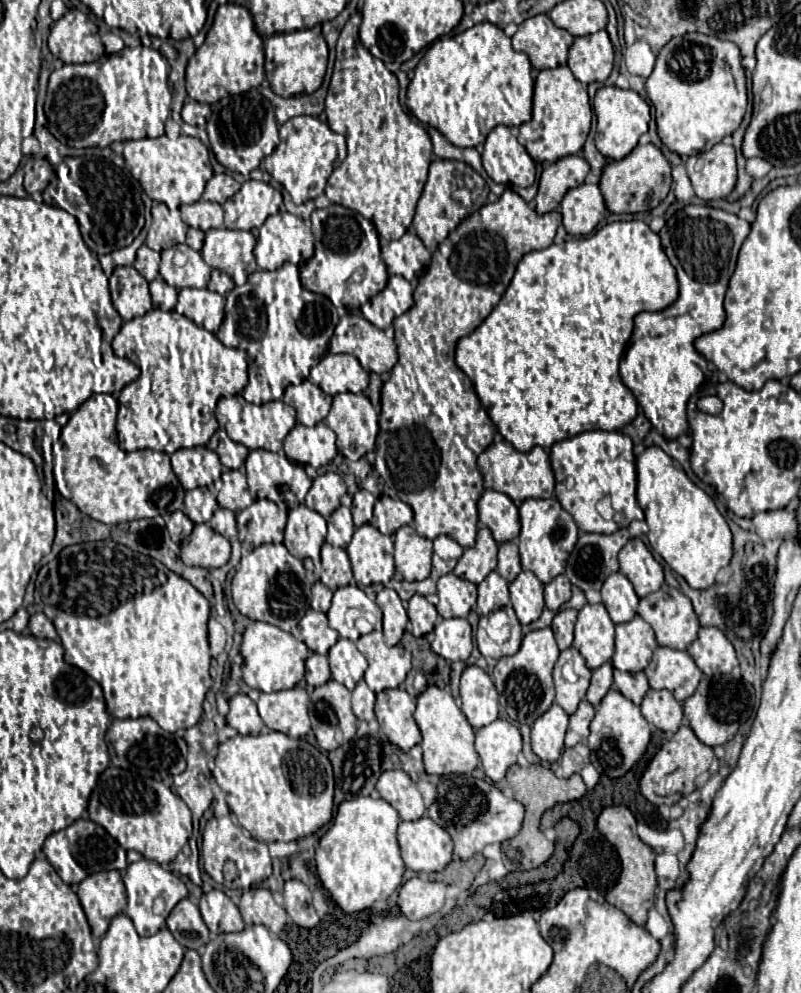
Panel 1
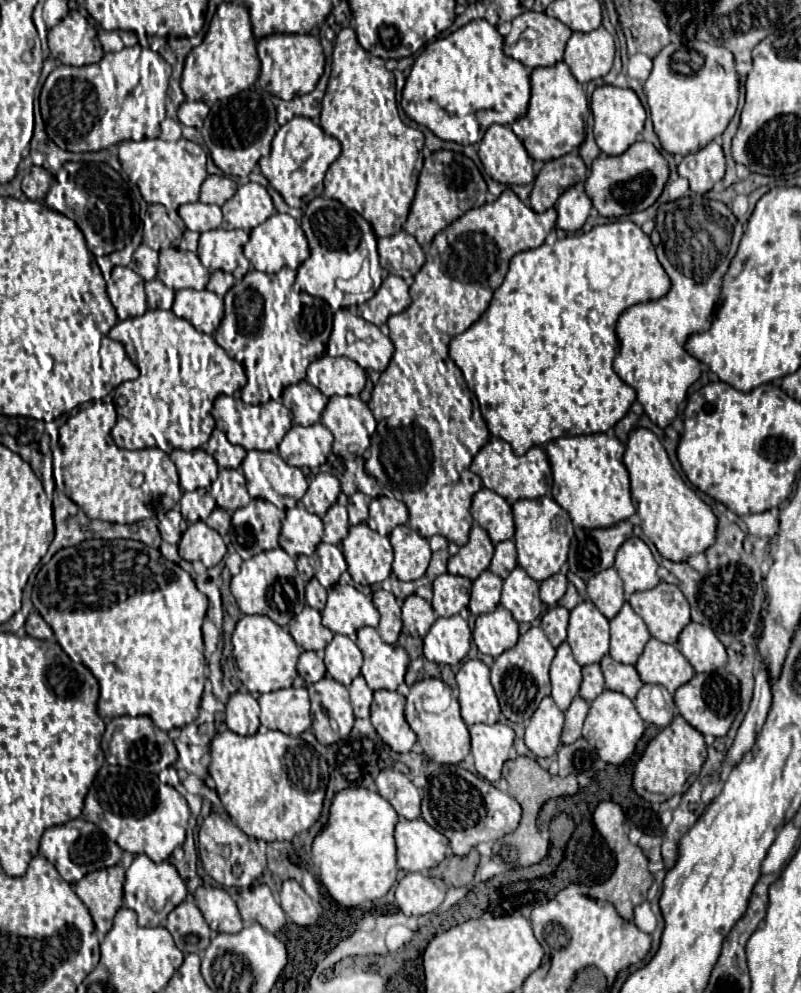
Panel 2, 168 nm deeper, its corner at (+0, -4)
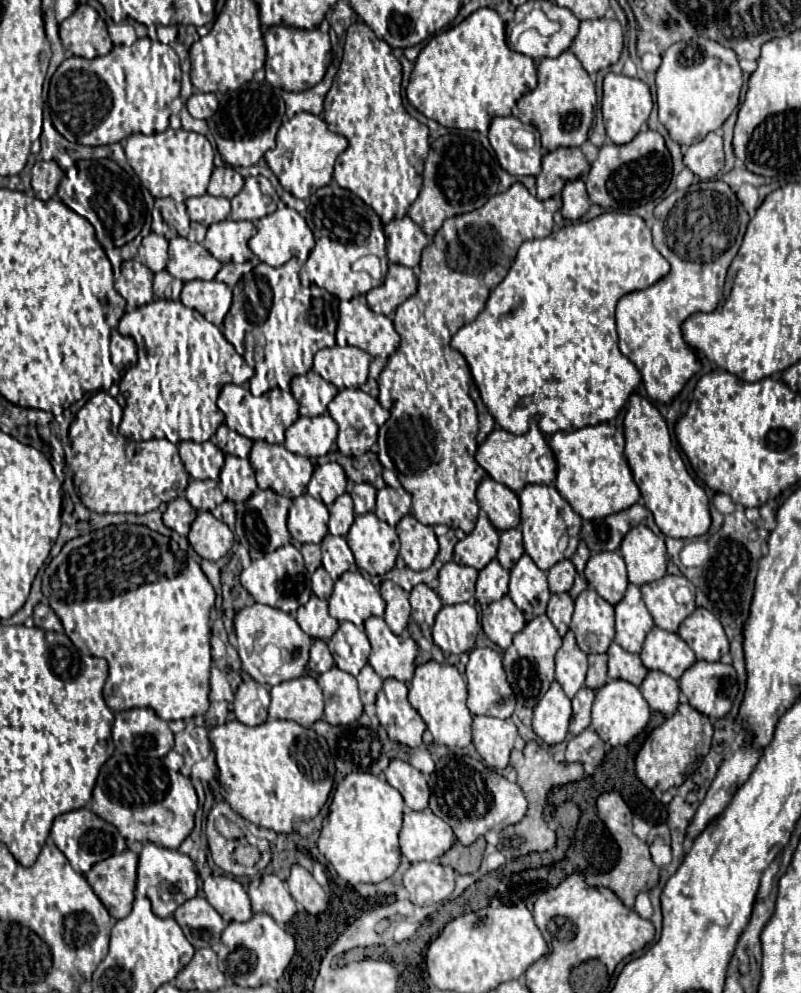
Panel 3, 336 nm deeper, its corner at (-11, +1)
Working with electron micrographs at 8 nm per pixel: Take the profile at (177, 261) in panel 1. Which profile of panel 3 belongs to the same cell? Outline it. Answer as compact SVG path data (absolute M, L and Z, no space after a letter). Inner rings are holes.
M176 237L170 241L168 249L170 261L166 265L168 273L182 281L192 279L214 279L218 269L222 267L200 243L190 243L186 237Z

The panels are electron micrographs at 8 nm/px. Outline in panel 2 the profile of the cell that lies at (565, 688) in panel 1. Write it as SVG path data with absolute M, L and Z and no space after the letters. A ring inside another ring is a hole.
M563 642L557 648L557 656L551 664L551 684L553 684L551 696L559 710L565 712L573 698L579 694L581 686L581 666L575 662L567 642Z

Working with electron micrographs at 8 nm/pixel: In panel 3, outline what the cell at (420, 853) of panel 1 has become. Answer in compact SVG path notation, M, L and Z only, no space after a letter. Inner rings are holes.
M430 809L406 811L400 829L400 849L410 863L440 859L454 843L448 823Z

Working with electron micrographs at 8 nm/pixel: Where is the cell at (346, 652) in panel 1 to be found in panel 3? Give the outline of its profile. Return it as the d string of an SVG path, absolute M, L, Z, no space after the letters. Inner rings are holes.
M340 623L338 631L328 641L328 647L334 655L336 665L350 675L358 675L360 669L368 663L370 641L366 633L360 631L354 623Z

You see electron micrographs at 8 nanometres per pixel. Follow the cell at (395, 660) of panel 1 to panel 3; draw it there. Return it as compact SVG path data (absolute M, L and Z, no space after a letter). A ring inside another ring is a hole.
M382 617L366 619L366 635L372 645L368 663L382 677L410 681L414 675L414 657L418 653L410 635L394 635Z

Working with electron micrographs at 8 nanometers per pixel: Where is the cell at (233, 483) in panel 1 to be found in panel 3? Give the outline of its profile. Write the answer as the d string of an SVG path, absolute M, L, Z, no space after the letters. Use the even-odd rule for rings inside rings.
M226 455L226 463L220 471L220 489L222 495L230 501L244 501L258 489L254 469L250 467L248 459L236 459L236 455Z

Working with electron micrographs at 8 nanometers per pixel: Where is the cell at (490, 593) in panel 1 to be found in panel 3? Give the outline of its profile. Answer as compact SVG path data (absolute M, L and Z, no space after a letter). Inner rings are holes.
M492 559L484 569L478 571L476 599L482 607L486 607L488 603L502 599L506 593L508 593L508 571L498 563L498 559Z

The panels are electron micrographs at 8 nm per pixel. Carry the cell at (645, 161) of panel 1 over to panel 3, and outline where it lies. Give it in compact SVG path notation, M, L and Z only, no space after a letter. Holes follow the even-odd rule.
M646 129L640 131L630 143L606 143L600 147L600 153L596 161L590 165L590 173L586 175L586 191L592 203L602 205L604 209L626 211L662 199L670 183L670 177L672 157L664 145L664 139L658 131Z

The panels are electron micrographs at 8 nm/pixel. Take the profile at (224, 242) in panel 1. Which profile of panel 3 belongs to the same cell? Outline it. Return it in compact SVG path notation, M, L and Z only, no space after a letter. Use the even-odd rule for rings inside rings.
M224 219L208 227L208 233L202 245L220 263L244 263L254 257L254 253L248 247L248 239L254 233L256 233L256 227L252 221Z

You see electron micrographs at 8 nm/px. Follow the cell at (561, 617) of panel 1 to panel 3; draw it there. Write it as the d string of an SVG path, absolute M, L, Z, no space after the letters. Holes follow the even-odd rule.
M556 593L548 601L546 615L550 617L552 625L558 629L558 633L564 637L568 627L570 627L570 617L574 613L574 601L570 599L568 593Z

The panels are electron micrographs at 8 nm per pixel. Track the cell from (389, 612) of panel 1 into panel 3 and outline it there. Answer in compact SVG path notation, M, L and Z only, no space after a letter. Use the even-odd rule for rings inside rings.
M382 581L380 585L380 595L386 601L386 613L384 613L384 621L388 623L388 627L400 635L410 619L410 603L408 603L408 595L406 591L396 585L394 581Z

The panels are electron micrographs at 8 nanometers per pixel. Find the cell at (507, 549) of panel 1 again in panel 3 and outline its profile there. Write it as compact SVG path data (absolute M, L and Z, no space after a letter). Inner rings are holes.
M508 529L500 533L500 547L496 559L504 569L512 569L514 563L522 557L524 545L522 545L522 533L520 529Z

